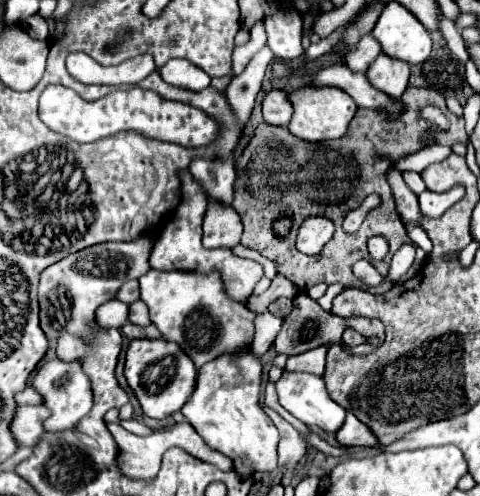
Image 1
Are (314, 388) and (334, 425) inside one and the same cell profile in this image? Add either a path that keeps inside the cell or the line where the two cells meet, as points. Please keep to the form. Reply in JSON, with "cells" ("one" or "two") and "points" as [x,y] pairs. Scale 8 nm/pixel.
{"cells":"one","points":[[323,407]]}

